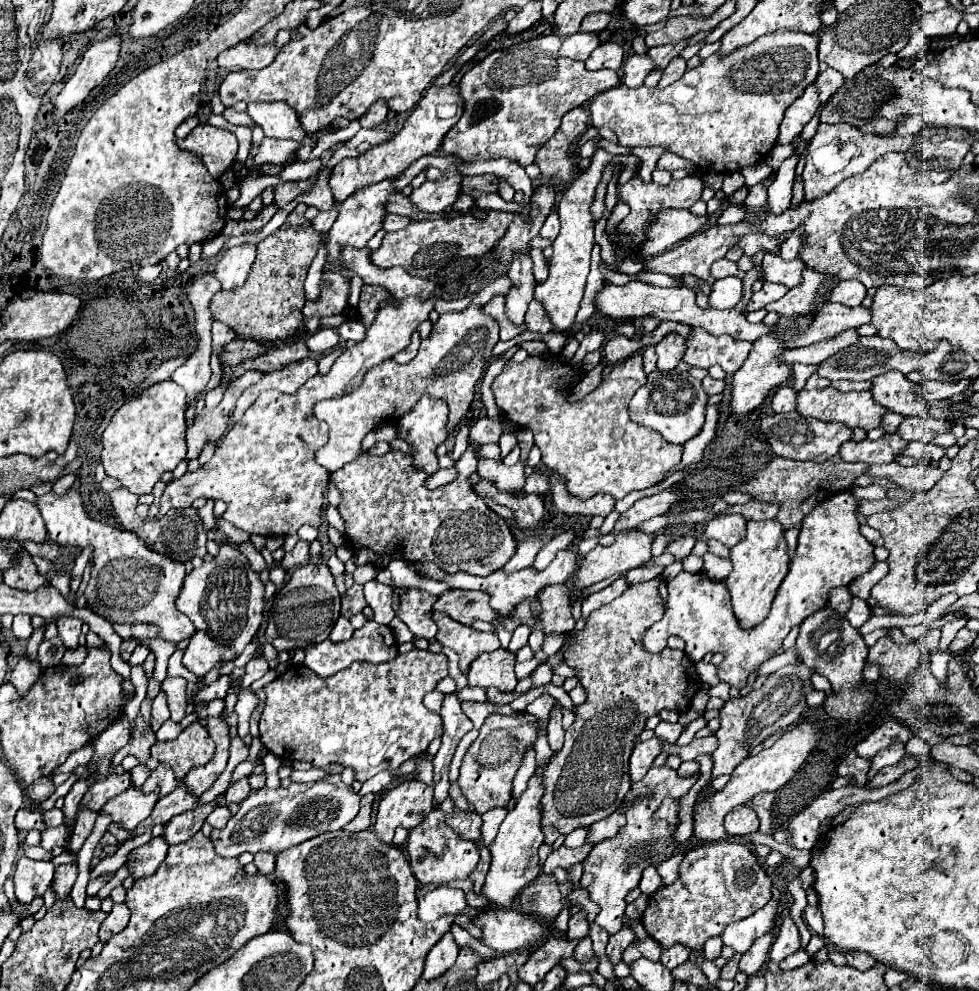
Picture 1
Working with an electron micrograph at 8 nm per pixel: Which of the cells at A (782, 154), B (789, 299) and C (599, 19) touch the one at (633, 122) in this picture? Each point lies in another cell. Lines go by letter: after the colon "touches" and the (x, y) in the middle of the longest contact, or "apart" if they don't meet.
A: touches (769, 151)
B: apart
C: apart

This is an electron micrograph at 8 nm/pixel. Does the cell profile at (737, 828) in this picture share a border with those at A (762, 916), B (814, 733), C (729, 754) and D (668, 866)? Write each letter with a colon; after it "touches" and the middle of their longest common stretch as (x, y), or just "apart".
A: apart
B: touches (724, 818)
C: apart
D: apart

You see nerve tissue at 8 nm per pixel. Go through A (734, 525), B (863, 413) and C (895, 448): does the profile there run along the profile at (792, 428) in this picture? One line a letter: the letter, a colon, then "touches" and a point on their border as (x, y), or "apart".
A: apart
B: touches (823, 420)
C: touches (841, 445)

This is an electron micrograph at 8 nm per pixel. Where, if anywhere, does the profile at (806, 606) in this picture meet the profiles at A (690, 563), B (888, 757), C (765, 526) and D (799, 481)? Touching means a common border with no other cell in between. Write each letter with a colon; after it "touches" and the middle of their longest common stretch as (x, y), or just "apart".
A: touches (691, 571)
B: apart
C: touches (770, 606)
D: touches (825, 499)

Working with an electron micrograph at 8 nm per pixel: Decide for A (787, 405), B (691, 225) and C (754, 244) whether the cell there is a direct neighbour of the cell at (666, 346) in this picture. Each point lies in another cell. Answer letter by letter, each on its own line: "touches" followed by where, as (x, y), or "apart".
A: apart
B: apart
C: apart

